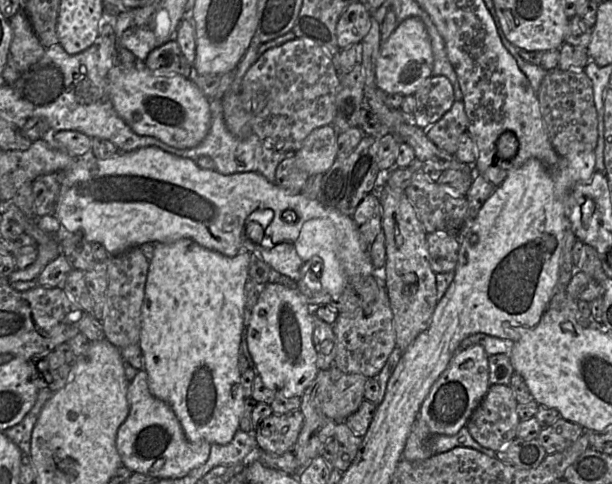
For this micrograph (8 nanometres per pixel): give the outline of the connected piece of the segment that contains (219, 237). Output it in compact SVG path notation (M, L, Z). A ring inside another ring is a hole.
M148 146L148 147L142 147L139 148L137 150L131 151L131 152L126 152L126 153L122 153L122 152L117 152L114 156L112 156L111 158L108 159L98 159L96 157L94 157L91 152L86 153L85 155L81 156L81 157L76 157L75 161L72 163L72 165L65 170L64 172L53 172L53 173L62 173L62 180L61 180L61 188L60 188L60 195L59 195L59 200L57 203L57 208L55 211L55 217L57 217L57 219L59 220L60 224L62 225L62 227L64 227L68 232L71 233L75 233L75 232L80 232L82 233L82 235L84 236L84 238L89 242L89 243L100 243L101 245L103 245L105 247L105 249L107 250L107 252L110 254L110 256L115 256L115 255L119 255L124 253L125 251L127 251L128 249L132 248L132 247L139 247L140 245L146 243L146 242L159 242L159 243L173 243L176 242L178 240L181 239L191 239L194 242L196 242L197 244L219 252L225 256L228 257L235 257L238 255L239 251L241 248L245 248L246 251L248 253L255 253L261 256L261 258L264 260L264 262L266 262L271 269L281 275L287 276L290 279L292 279L295 282L301 281L303 280L304 283L306 284L306 286L313 292L320 292L323 291L330 294L330 295L339 295L343 292L343 290L350 284L354 284L355 282L358 282L359 280L363 280L368 276L371 276L374 274L375 269L374 266L372 264L370 255L369 255L369 247L370 246L365 246L365 244L362 242L362 240L360 239L360 235L357 229L357 226L354 222L354 220L352 219L352 217L350 216L346 216L344 214L342 214L341 212L339 212L337 209L335 208L331 208L331 207L327 207L325 205L323 205L319 200L317 199L310 199L308 197L306 197L304 194L302 193L298 193L298 194L291 194L288 191L286 191L285 189L279 187L278 185L276 185L275 183L271 183L269 181L266 180L266 178L257 172L240 172L240 173L234 173L234 174L230 174L230 175L223 175L220 174L219 172L217 172L216 170L205 170L205 169L201 169L199 166L197 166L196 162L192 159L189 158L183 158L183 157L179 157L173 154L170 154L168 152L165 152L157 147L154 146ZM286 210L291 210L296 214L296 220L294 221L289 221L286 218L284 218L284 214L283 212ZM322 261L322 268L321 268L321 273L320 273L320 281L318 280L318 277L316 275L314 275L312 273L312 271L310 271L310 268L312 266L312 264L314 264L315 262L320 262Z

